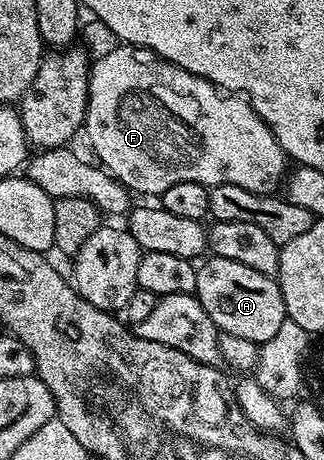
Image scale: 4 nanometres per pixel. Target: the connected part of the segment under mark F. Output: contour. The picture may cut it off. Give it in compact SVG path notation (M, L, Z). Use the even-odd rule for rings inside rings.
M122 45L91 64L84 127L99 166L137 196L158 197L170 185L178 185L178 181L198 181L209 189L229 183L250 189L250 193L271 195L281 190L290 167L282 145L278 145L266 121L258 117L243 95L223 91L209 79L190 73L145 47Z

